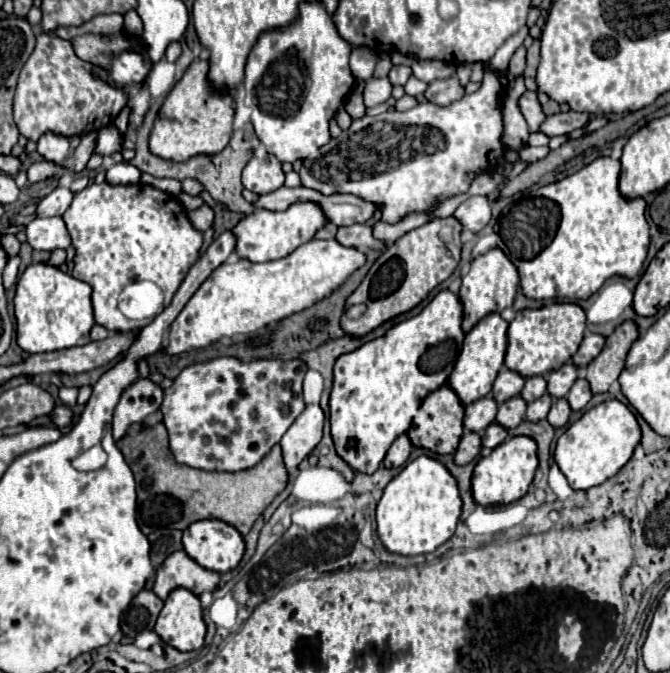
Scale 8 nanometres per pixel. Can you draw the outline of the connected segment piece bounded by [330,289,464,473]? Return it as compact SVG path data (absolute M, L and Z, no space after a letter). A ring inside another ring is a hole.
M440 291L416 317L410 317L392 329L386 335L364 343L360 349L342 355L334 365L334 387L330 393L330 433L336 447L336 453L360 473L374 473L382 463L386 451L392 441L406 433L414 413L428 393L442 387L452 369L454 361L462 349L464 331L460 327L462 321L462 303L460 299L446 291Z

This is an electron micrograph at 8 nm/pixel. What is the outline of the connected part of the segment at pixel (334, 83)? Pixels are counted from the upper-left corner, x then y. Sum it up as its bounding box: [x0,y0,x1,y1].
[240,3,356,163]

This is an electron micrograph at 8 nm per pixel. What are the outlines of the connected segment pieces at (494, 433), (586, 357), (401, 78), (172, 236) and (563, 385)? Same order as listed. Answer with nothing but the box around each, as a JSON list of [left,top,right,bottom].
[[482,423,506,449],[572,333,604,369],[388,65,412,85],[64,183,202,331],[548,361,578,399]]

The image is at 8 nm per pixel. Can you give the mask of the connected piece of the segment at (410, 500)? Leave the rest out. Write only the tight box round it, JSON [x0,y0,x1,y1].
[376,457,462,555]

